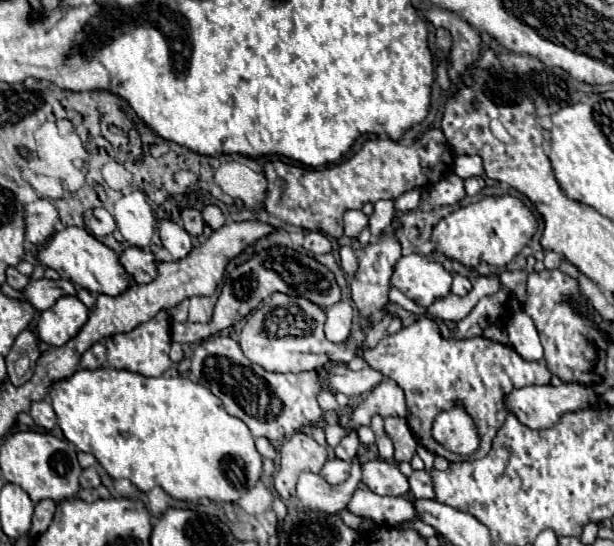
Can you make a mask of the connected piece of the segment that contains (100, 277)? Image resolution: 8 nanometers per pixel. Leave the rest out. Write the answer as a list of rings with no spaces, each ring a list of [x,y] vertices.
[[[77,226],[59,230],[45,246],[39,248],[37,258],[43,266],[57,270],[61,278],[73,282],[79,288],[89,290],[91,294],[119,296],[133,284],[133,278],[121,266],[119,256],[109,246],[105,246],[101,240],[97,240],[93,234]]]

